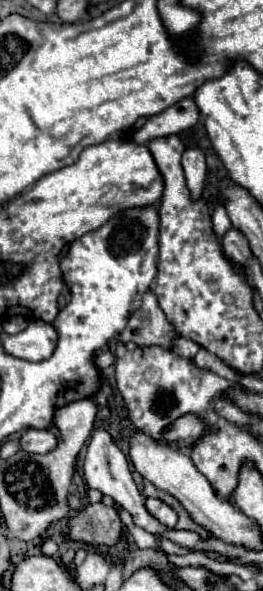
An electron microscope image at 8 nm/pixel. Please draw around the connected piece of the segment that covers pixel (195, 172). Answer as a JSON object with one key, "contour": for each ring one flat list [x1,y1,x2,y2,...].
{"contour":[[186,148,182,154,182,168,186,174,186,186,190,190,190,198,192,200,200,200,204,184,206,184,206,160,204,160,204,152,200,148]]}

